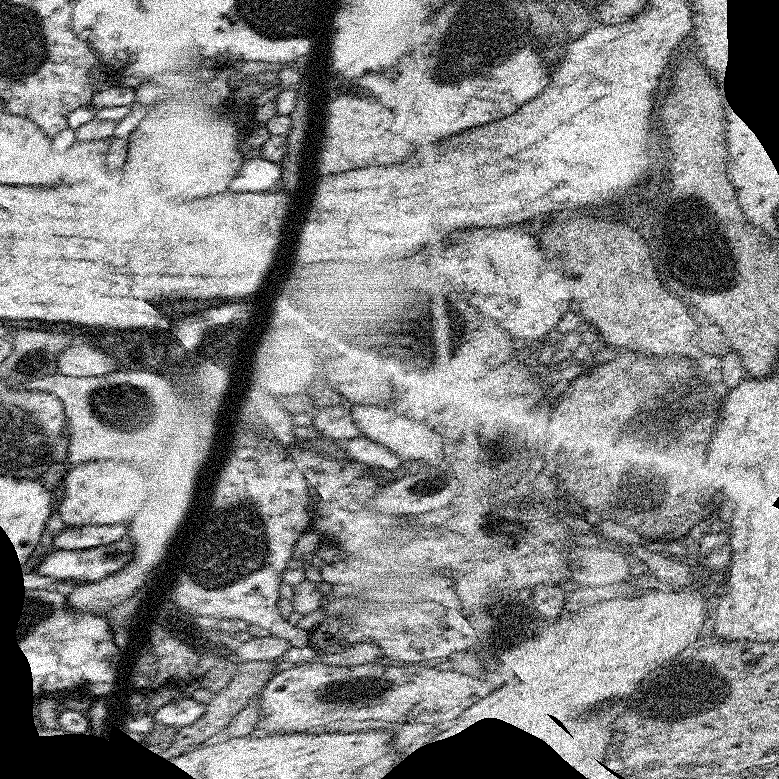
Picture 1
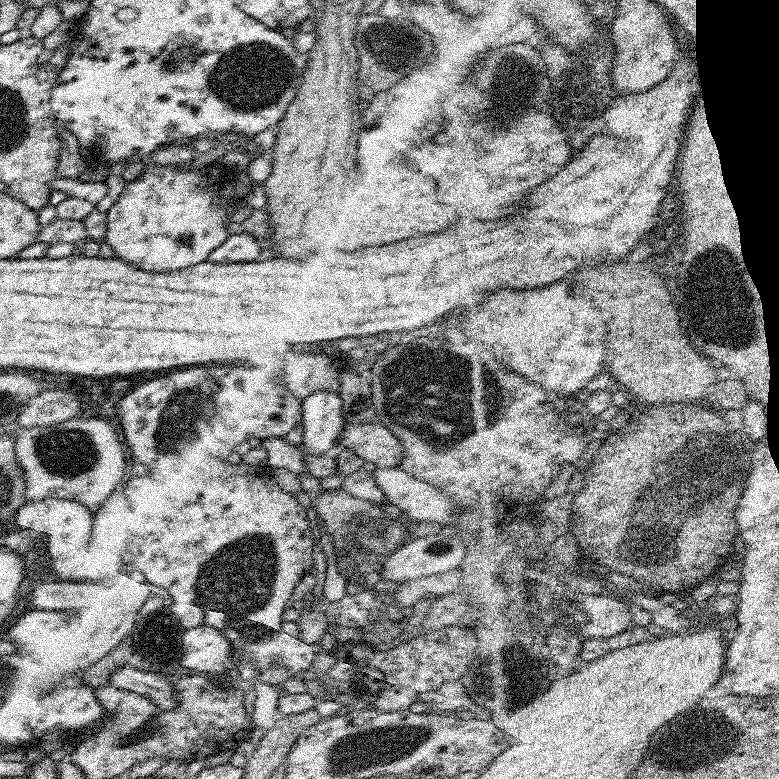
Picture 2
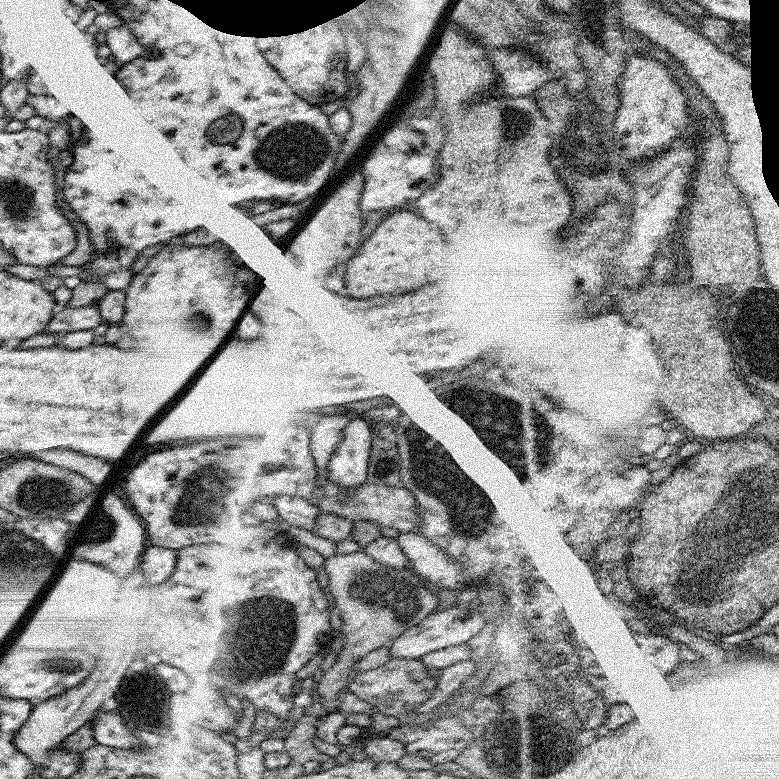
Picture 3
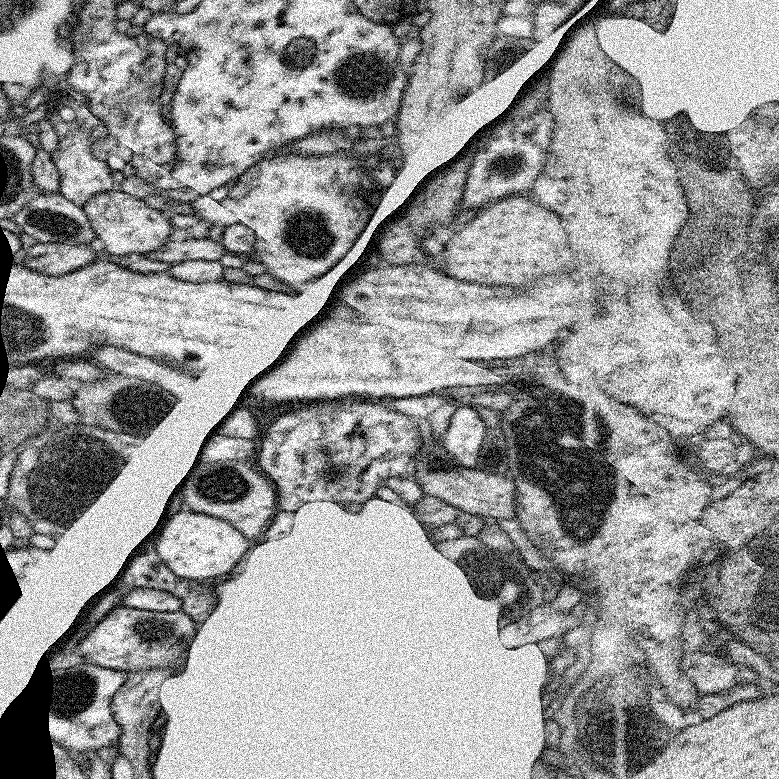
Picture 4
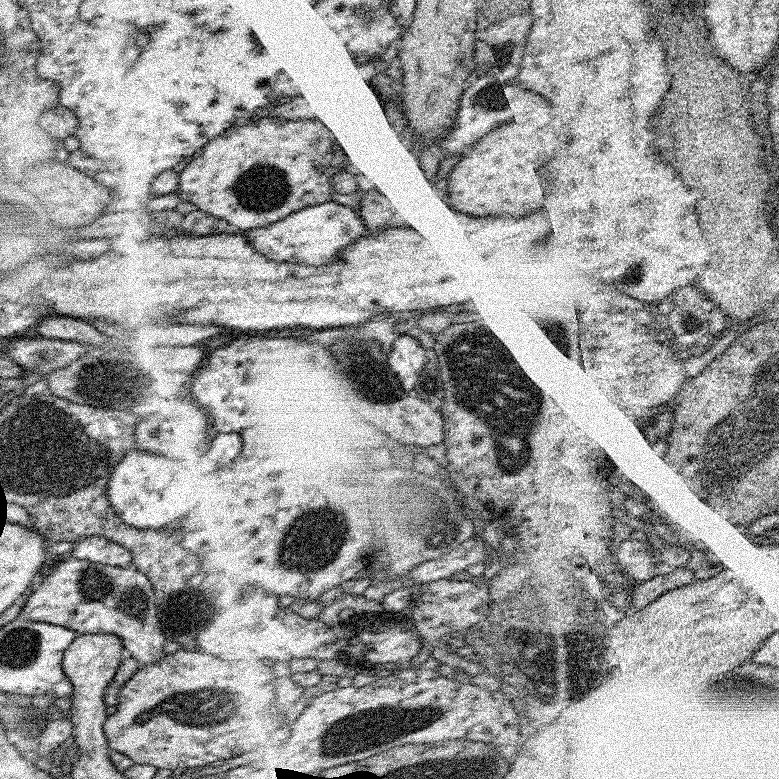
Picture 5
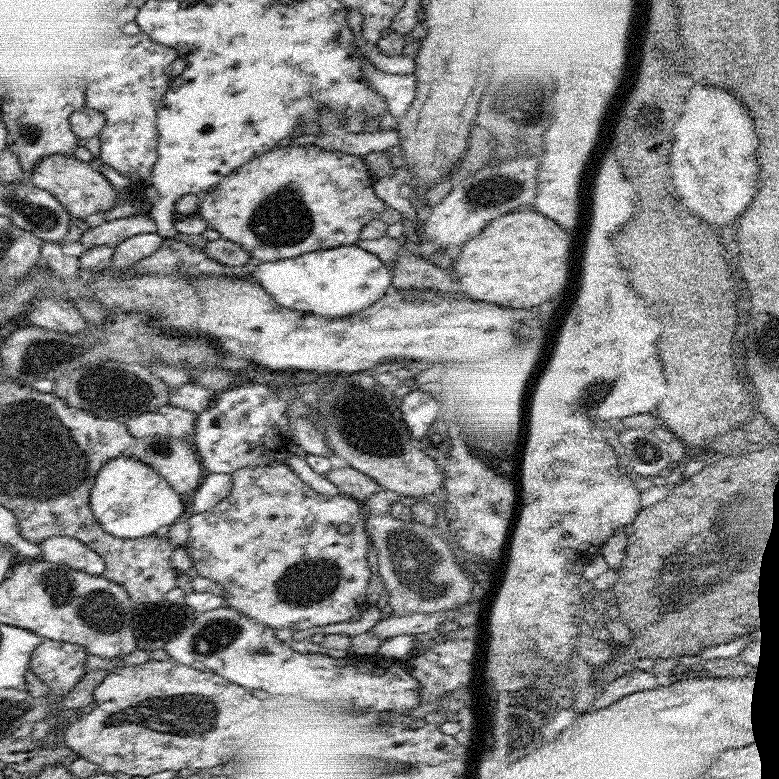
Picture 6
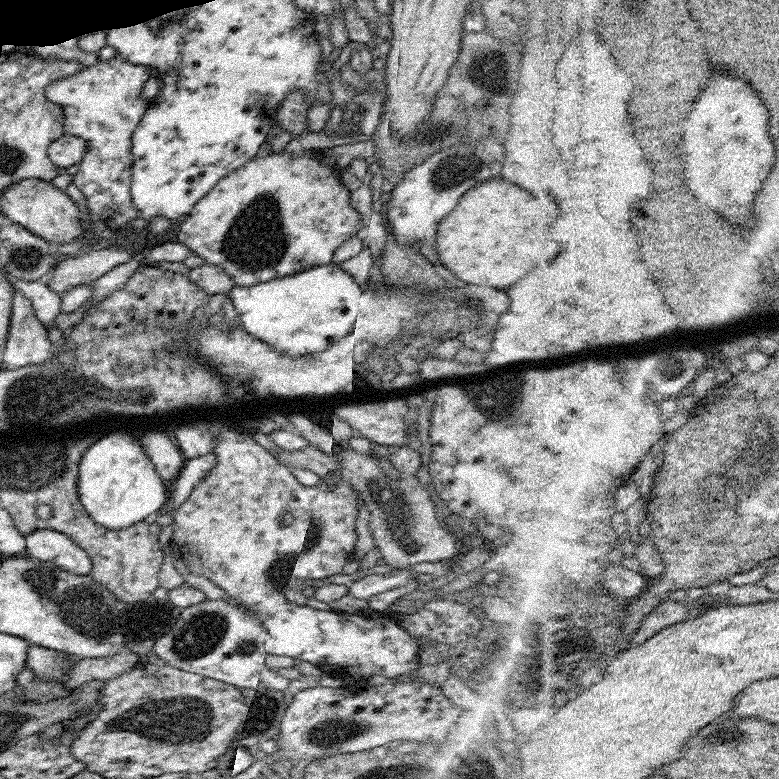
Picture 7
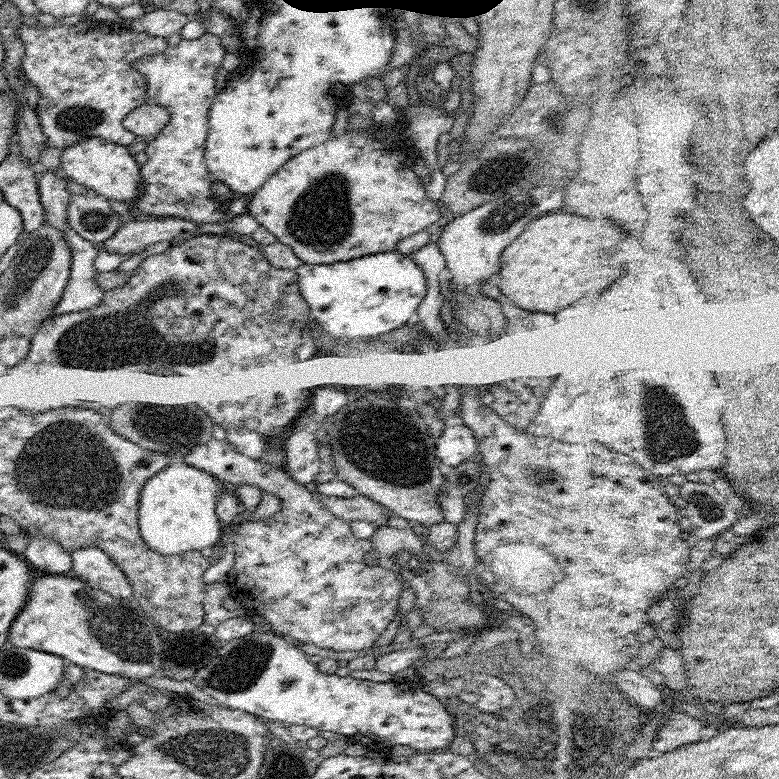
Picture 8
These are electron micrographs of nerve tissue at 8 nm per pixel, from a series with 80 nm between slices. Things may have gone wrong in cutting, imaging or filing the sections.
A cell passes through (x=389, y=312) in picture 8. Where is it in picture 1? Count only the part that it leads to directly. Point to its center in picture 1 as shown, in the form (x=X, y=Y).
(x=257, y=175)

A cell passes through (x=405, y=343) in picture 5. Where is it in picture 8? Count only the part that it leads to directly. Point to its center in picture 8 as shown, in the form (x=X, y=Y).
(x=459, y=443)

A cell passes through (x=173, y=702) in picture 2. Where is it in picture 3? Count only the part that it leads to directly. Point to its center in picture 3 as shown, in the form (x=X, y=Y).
(x=109, y=729)

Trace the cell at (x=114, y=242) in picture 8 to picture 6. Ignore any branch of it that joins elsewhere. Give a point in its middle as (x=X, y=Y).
(x=115, y=232)

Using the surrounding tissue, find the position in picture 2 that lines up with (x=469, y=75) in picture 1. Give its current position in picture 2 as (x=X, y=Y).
(x=504, y=142)

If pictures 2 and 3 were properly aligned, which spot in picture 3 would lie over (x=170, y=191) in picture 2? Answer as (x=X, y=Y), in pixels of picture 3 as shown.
(x=186, y=277)

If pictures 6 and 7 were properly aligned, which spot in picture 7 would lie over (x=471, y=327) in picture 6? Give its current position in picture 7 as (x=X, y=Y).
(x=446, y=306)

